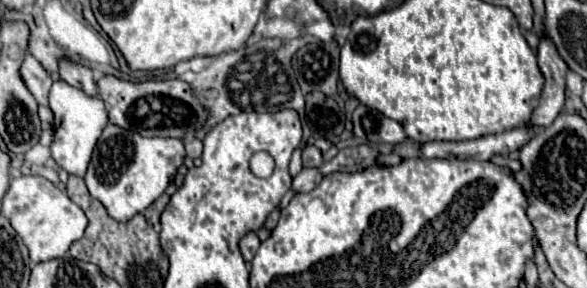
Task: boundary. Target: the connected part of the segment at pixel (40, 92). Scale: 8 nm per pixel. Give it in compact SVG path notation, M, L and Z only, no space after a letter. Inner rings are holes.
M29 53L25 55L25 59L19 67L19 75L21 75L23 83L27 85L27 89L31 91L31 95L37 99L37 103L47 105L47 97L49 97L49 89L51 89L53 81L33 55L29 55Z

